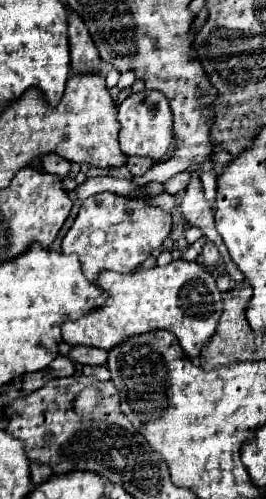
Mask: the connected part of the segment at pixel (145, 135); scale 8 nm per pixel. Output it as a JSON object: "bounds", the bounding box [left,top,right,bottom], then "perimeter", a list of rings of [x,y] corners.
{"bounds":[117,92,173,160],"perimeter":[[[135,92],[119,104],[117,120],[121,124],[119,144],[127,156],[145,156],[151,160],[163,160],[173,150],[173,116],[167,98],[161,92]]]}

